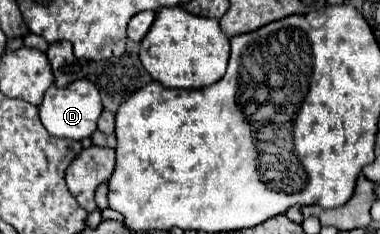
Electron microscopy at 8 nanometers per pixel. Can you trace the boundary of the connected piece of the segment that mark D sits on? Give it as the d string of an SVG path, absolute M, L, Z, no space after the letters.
M75 80L65 88L51 86L45 92L45 100L39 106L39 116L47 132L67 140L83 140L91 136L97 130L97 118L101 116L101 112L103 112L103 104L101 104L99 90L89 80Z

